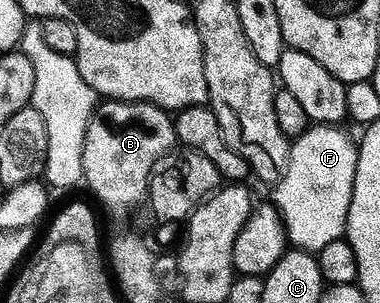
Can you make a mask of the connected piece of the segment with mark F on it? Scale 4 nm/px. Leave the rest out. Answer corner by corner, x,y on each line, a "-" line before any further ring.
313,125
309,127
307,131
300,137
297,137
293,144
289,147
288,164
284,169
284,175
281,176
280,183
275,185
274,197
272,197
273,203
282,215
284,226
286,227
287,239
289,243
299,250
305,250
305,252
320,254
328,245
341,241
348,229
348,218
350,212
350,206
353,202
353,190
356,185
357,176
357,164
360,161
359,145
352,140
345,132
345,129
338,127
337,125

